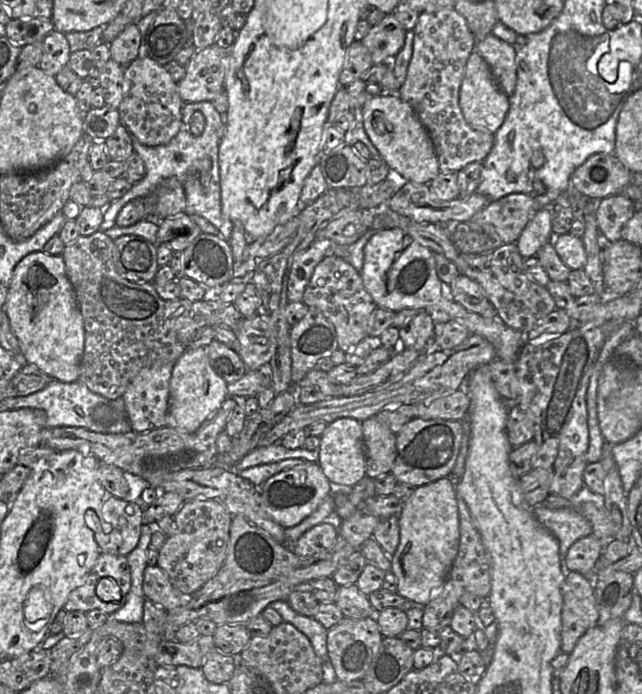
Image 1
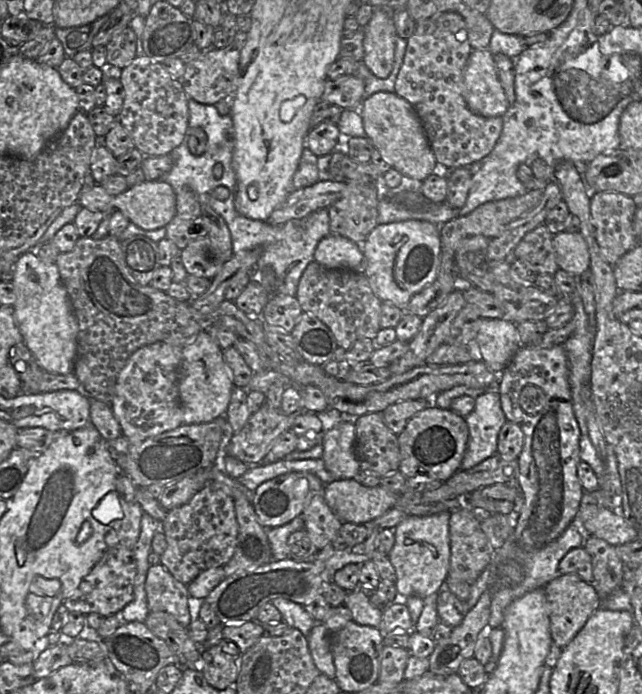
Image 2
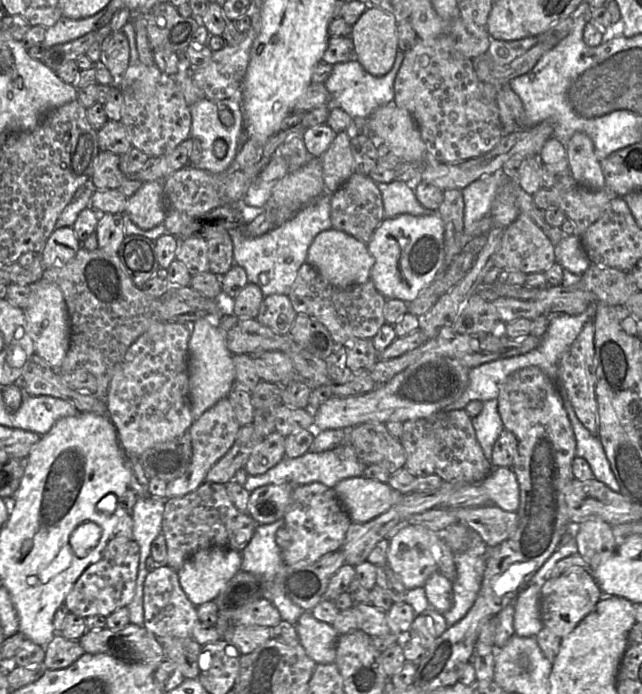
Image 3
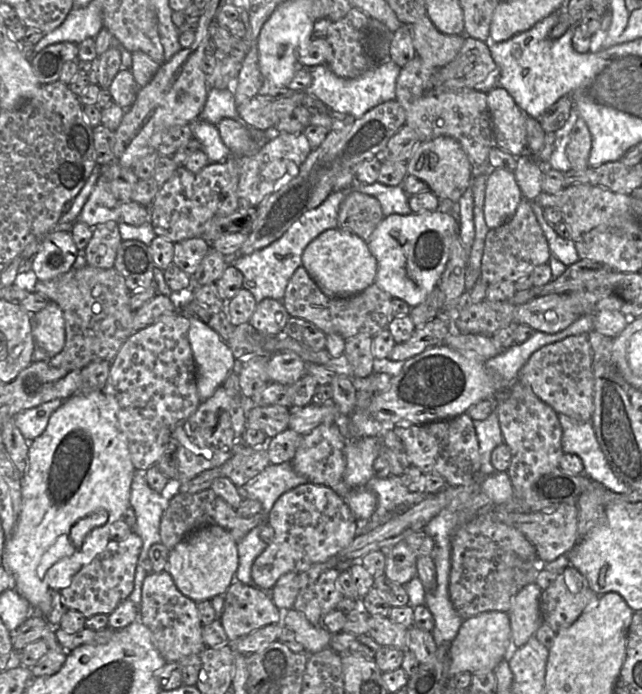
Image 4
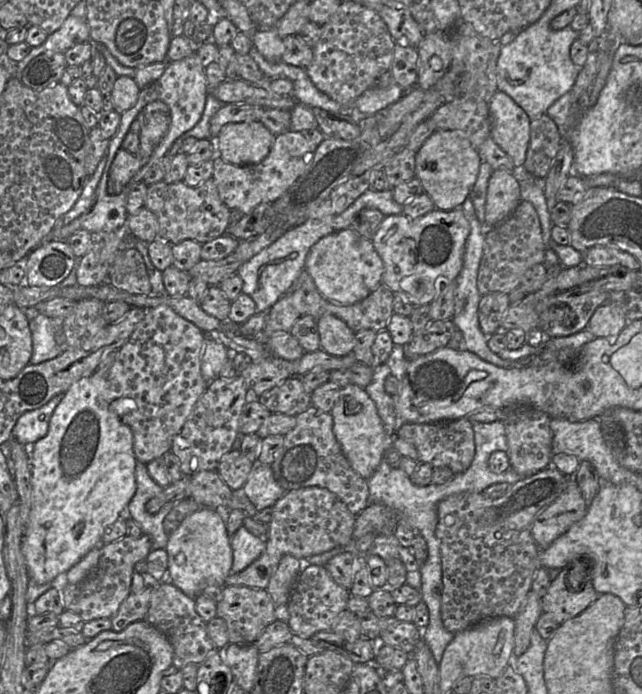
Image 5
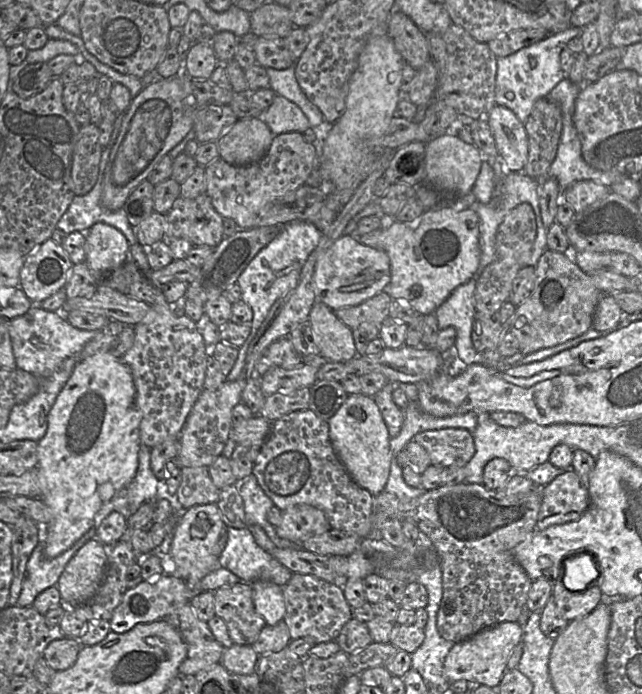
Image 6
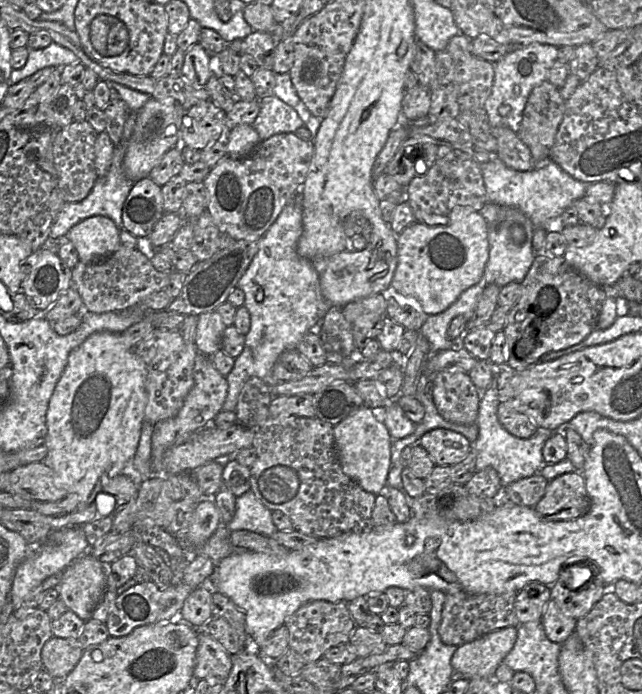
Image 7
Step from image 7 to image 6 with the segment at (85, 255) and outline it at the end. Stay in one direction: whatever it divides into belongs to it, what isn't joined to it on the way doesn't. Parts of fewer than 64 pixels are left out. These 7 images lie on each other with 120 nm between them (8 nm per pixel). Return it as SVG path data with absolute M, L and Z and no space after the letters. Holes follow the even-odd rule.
M103 222L86 232L86 263L97 280L103 279L129 259L130 244L117 228Z

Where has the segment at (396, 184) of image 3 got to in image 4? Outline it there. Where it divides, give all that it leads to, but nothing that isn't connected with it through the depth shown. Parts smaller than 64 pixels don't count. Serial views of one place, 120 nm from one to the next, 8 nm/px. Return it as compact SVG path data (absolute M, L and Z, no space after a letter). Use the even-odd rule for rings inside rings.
M355 180L354 189L376 198L381 205L384 217L392 214L409 215L412 213L409 206L409 196L405 193L401 185L386 186L379 182L361 184Z

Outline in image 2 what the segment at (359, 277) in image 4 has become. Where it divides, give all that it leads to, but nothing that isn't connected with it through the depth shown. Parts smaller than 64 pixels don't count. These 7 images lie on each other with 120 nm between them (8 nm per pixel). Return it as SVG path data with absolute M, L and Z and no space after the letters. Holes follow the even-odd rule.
M333 233L319 241L314 252L314 261L329 269L365 272L365 256L361 246Z

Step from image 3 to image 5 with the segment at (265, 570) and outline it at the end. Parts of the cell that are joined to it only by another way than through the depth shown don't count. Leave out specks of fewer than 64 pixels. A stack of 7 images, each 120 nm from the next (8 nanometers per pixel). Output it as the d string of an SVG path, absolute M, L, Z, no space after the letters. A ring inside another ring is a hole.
M240 527L230 538L233 553L231 573L239 573L254 562L265 550L266 542L245 527Z

